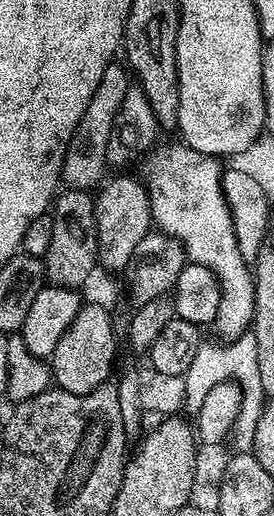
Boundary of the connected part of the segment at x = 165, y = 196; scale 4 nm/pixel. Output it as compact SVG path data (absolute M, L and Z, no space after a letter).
M182 142L162 144L160 143L158 147L147 153L145 157L147 173L141 176L142 183L147 190L147 200L151 203L151 218L154 227L165 234L176 236L183 243L183 249L190 263L200 264L213 270L213 274L219 280L219 293L221 294L213 331L219 335L216 337L224 341L236 340L252 327L254 278L249 262L241 254L241 250L237 250L237 234L233 230L233 218L223 193L224 169L219 168L220 161L216 157L201 154L190 148L188 144Z

